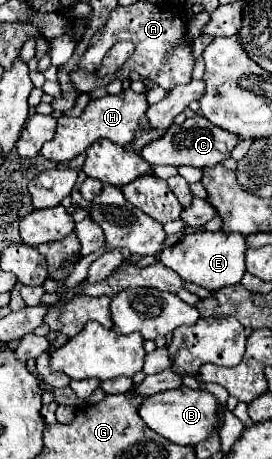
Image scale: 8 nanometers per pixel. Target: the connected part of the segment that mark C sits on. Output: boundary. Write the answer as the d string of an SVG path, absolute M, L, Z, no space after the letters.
M194 114L194 116L186 118L182 124L172 124L162 138L146 144L140 152L140 156L146 162L150 162L152 166L154 164L162 164L162 166L168 166L168 164L186 166L188 164L188 166L196 166L196 168L208 168L208 166L212 168L212 166L220 164L222 160L230 158L230 152L234 150L236 144L238 144L238 136L232 136L230 132L210 124L204 116Z

